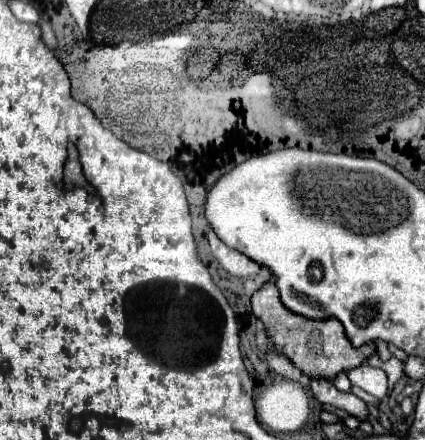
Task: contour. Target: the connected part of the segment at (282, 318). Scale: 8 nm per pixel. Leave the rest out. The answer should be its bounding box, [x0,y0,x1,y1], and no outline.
[252,282,376,380]

